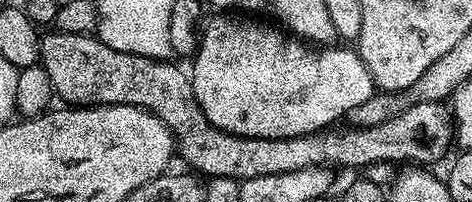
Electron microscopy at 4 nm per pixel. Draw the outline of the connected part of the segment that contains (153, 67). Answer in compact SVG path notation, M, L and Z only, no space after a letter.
M54 28L42 33L39 64L47 72L47 77L51 79L54 95L58 99L62 98L65 101L62 103L68 104L70 107L138 106L159 116L159 120L163 120L163 124L167 124L167 128L173 134L176 153L189 165L186 167L198 175L206 176L205 174L207 174L206 177L211 180L214 178L244 180L255 176L279 176L283 172L295 172L299 168L311 168L312 166L333 168L358 166L358 168L364 168L369 164L374 164L375 161L389 161L396 164L433 164L429 162L439 161L448 152L449 145L452 147L455 142L453 116L450 107L445 102L420 102L383 124L348 128L349 130L326 128L317 130L314 134L304 134L294 138L248 138L238 134L228 134L215 128L215 124L211 124L211 120L207 120L199 100L195 100L192 77L186 71L184 74L176 66L176 64L178 65L176 61L119 52L115 48L103 44L101 39L93 34L76 34Z

